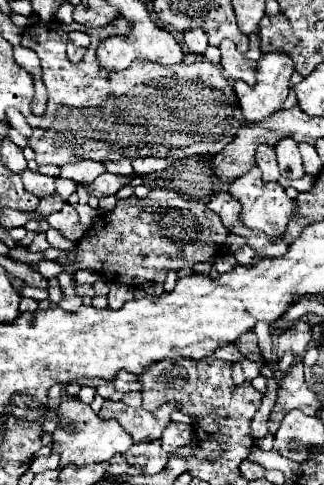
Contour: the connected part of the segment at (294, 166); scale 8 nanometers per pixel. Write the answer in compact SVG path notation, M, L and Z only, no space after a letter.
M283 137L281 141L277 141L275 151L277 151L277 161L283 177L299 179L305 175L301 165L301 155L297 151L297 143L293 141L293 137Z

